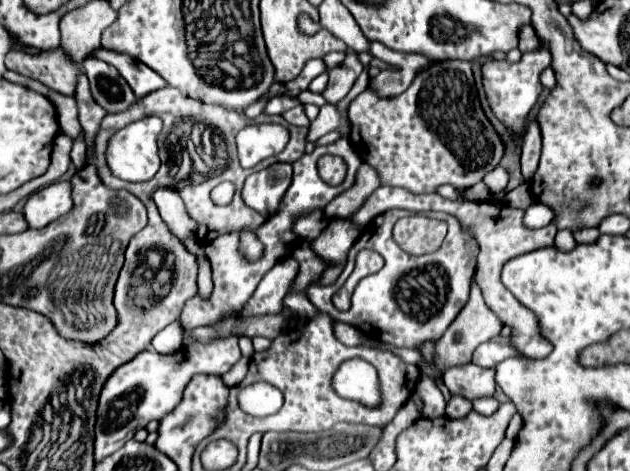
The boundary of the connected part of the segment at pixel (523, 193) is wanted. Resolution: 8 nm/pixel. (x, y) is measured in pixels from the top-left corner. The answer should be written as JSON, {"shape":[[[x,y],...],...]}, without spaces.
{"shape":[[[522,183],[521,186],[513,188],[511,192],[507,192],[505,202],[515,206],[515,208],[523,208],[526,210],[533,203],[533,195],[528,183]]]}

